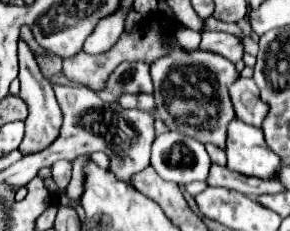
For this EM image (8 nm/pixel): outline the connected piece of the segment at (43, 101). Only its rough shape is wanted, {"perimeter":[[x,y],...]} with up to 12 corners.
{"perimeter":[[19,39],[19,97],[29,107],[23,155],[59,137],[63,113]]}

